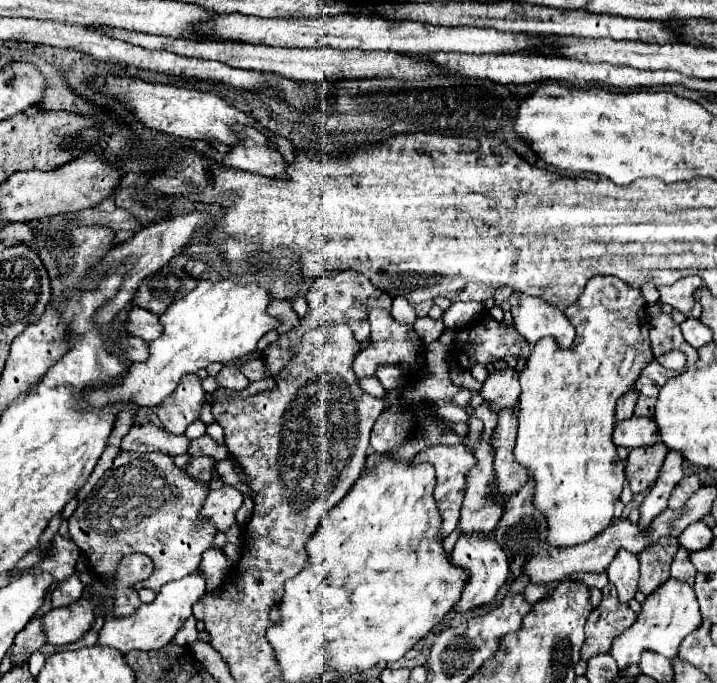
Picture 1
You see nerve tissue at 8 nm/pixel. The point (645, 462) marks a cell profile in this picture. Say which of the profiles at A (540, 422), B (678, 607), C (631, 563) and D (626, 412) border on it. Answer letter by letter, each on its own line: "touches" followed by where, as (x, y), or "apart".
A: touches (624, 470)
B: apart
C: apart
D: apart

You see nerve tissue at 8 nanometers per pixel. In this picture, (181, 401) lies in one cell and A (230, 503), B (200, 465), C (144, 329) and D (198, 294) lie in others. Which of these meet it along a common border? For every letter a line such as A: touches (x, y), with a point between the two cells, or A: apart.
A: apart
B: apart
C: apart
D: touches (176, 388)

